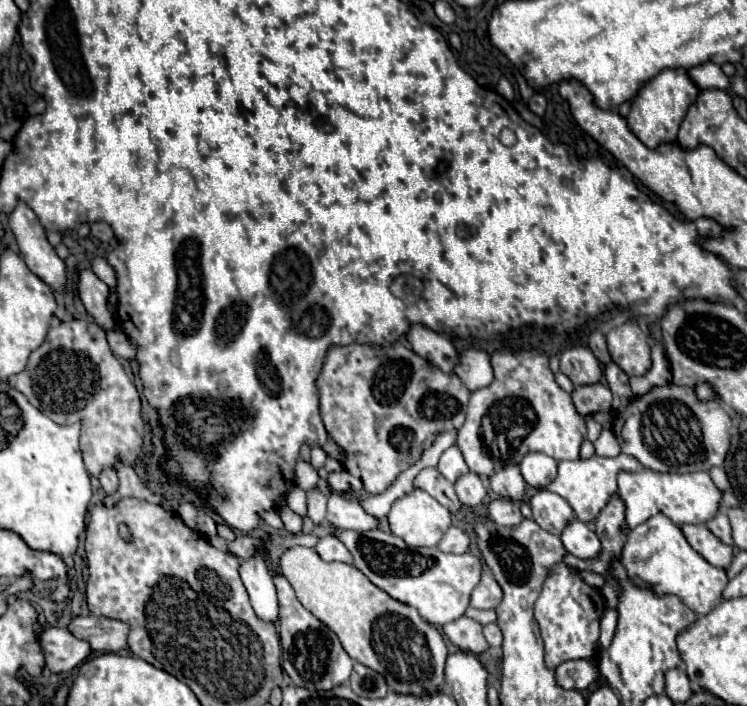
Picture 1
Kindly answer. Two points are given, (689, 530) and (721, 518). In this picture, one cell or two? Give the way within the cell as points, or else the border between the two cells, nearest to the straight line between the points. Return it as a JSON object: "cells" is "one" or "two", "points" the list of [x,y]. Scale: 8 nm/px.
{"cells":"two","points":[[705,524],[708,527],[708,530],[710,530],[710,532],[712,532],[714,536],[717,536],[722,542],[724,542],[724,544],[734,546]]}

